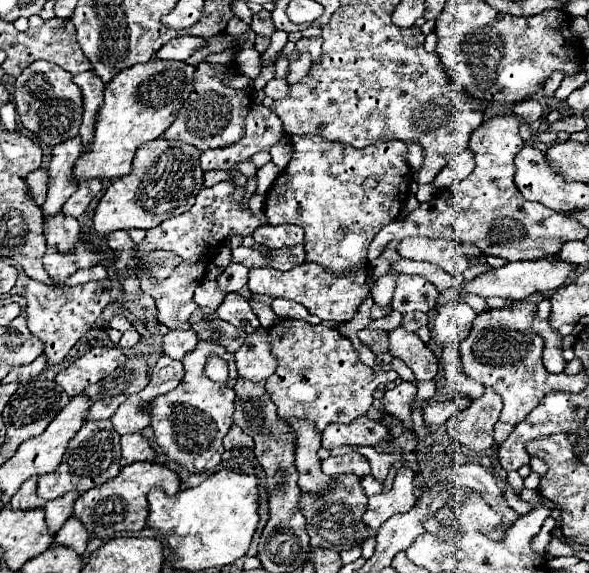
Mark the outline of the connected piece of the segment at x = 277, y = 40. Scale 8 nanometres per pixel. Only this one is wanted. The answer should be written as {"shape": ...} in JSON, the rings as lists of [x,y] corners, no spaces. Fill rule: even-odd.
{"shape":[[[275,31],[275,33],[271,35],[271,45],[269,45],[269,49],[261,55],[263,65],[267,65],[279,51],[283,51],[285,43],[287,43],[287,33],[283,33],[283,31]]]}

